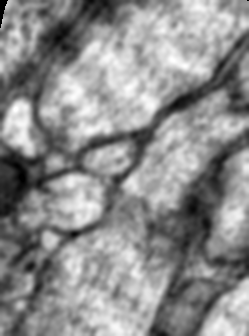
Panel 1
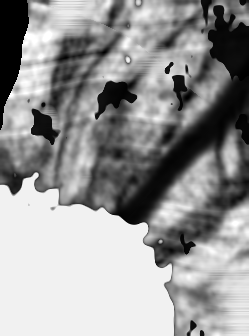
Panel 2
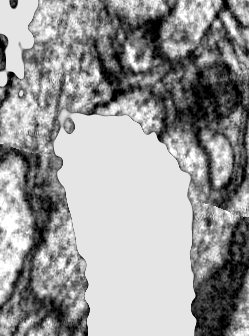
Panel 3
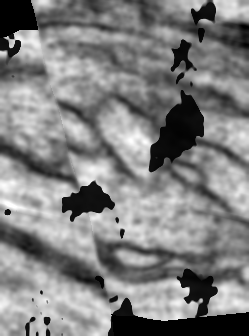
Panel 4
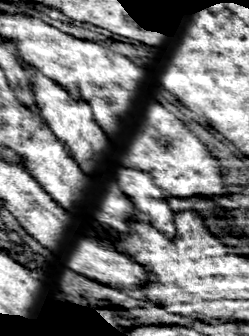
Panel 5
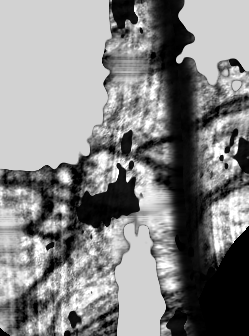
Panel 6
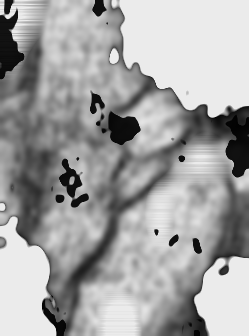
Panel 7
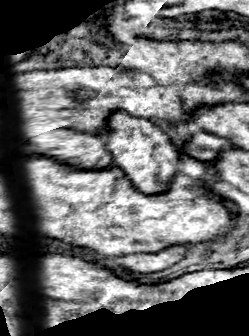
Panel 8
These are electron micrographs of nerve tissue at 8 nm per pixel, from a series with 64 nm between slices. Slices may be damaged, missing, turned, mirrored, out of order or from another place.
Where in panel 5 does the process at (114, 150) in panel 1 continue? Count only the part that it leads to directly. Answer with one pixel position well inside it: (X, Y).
(152, 201)

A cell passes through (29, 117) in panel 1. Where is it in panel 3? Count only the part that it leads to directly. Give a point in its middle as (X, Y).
(217, 146)

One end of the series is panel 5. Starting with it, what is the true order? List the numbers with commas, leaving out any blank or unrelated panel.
5, 2, 4, 8, 6, 3, 7, 1

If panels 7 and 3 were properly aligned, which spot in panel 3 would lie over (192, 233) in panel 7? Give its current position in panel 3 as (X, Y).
(213, 238)

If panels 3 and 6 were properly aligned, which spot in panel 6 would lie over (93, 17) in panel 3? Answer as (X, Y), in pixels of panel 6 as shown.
(50, 278)

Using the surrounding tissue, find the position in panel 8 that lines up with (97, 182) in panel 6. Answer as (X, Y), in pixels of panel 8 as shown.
(169, 165)

